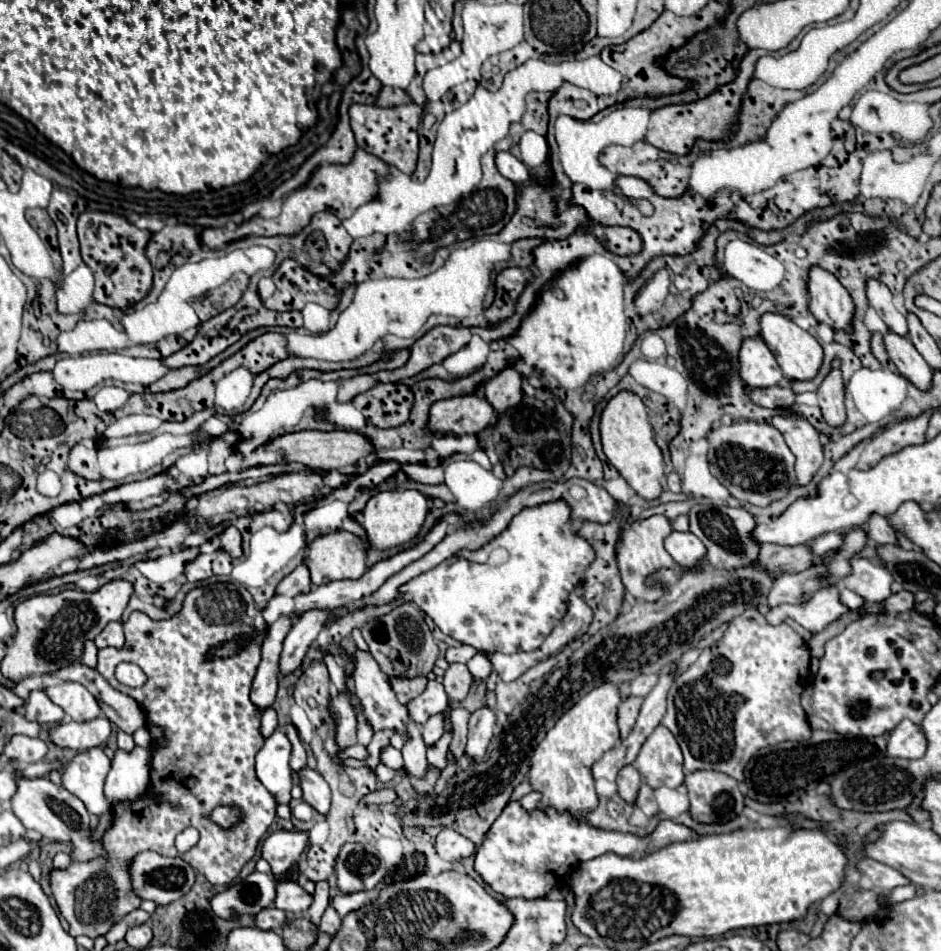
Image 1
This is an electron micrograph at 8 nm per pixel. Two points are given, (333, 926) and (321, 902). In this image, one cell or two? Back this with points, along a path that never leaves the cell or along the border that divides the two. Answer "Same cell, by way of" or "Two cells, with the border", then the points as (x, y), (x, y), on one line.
Two cells, with the border (317, 926), (319, 925), (320, 919), (322, 918), (322, 915), (325, 913), (325, 910), (330, 905)

